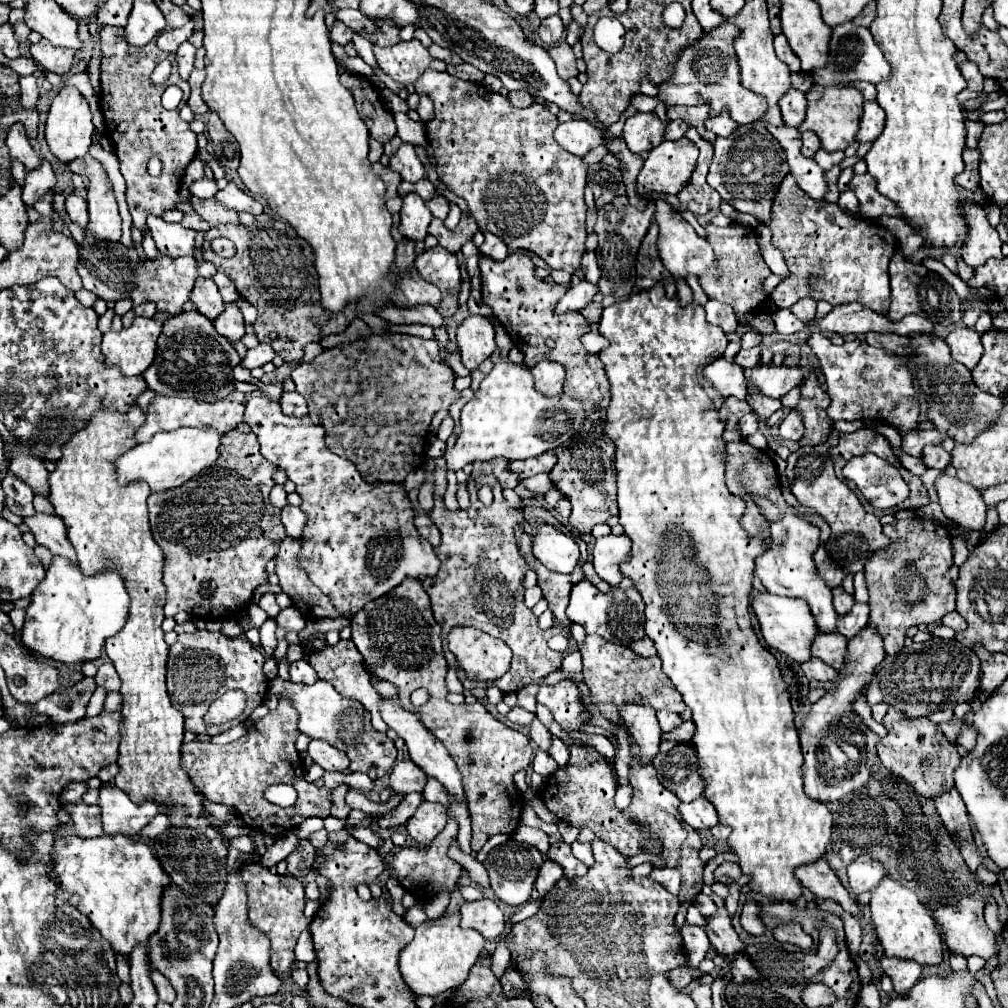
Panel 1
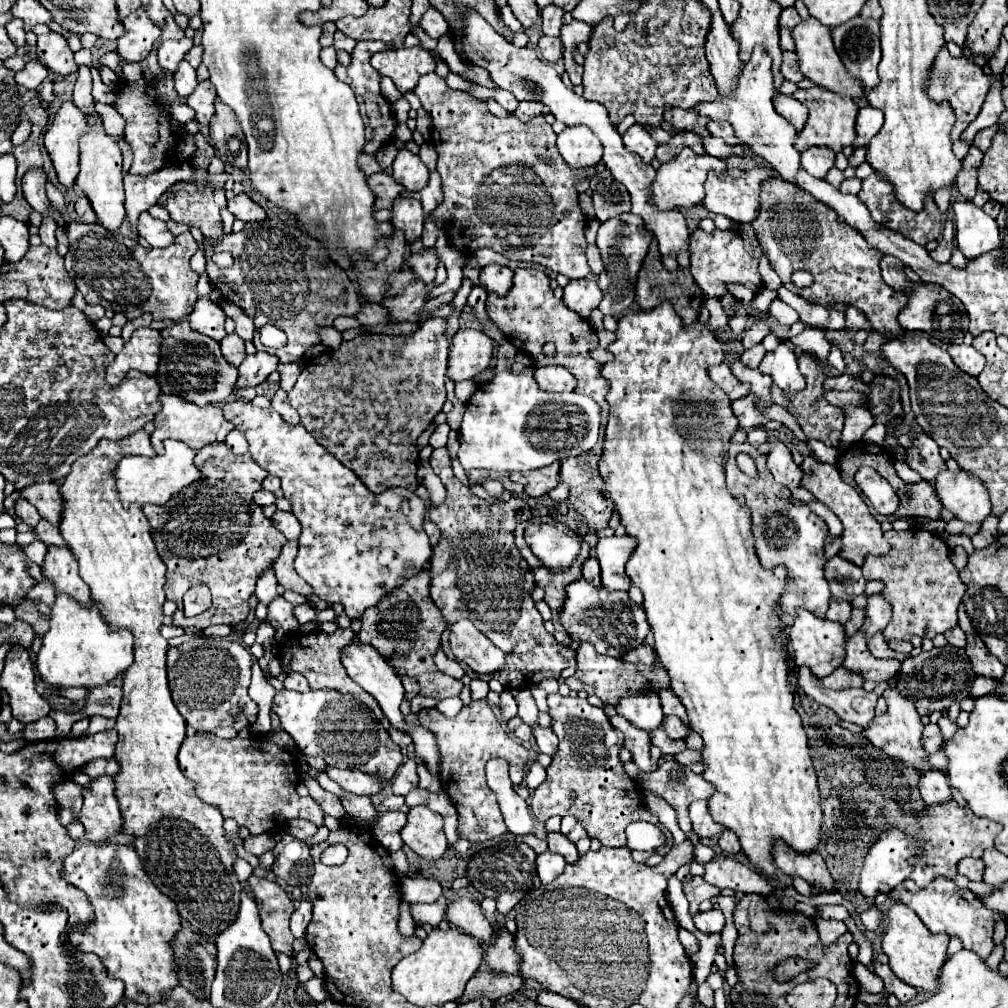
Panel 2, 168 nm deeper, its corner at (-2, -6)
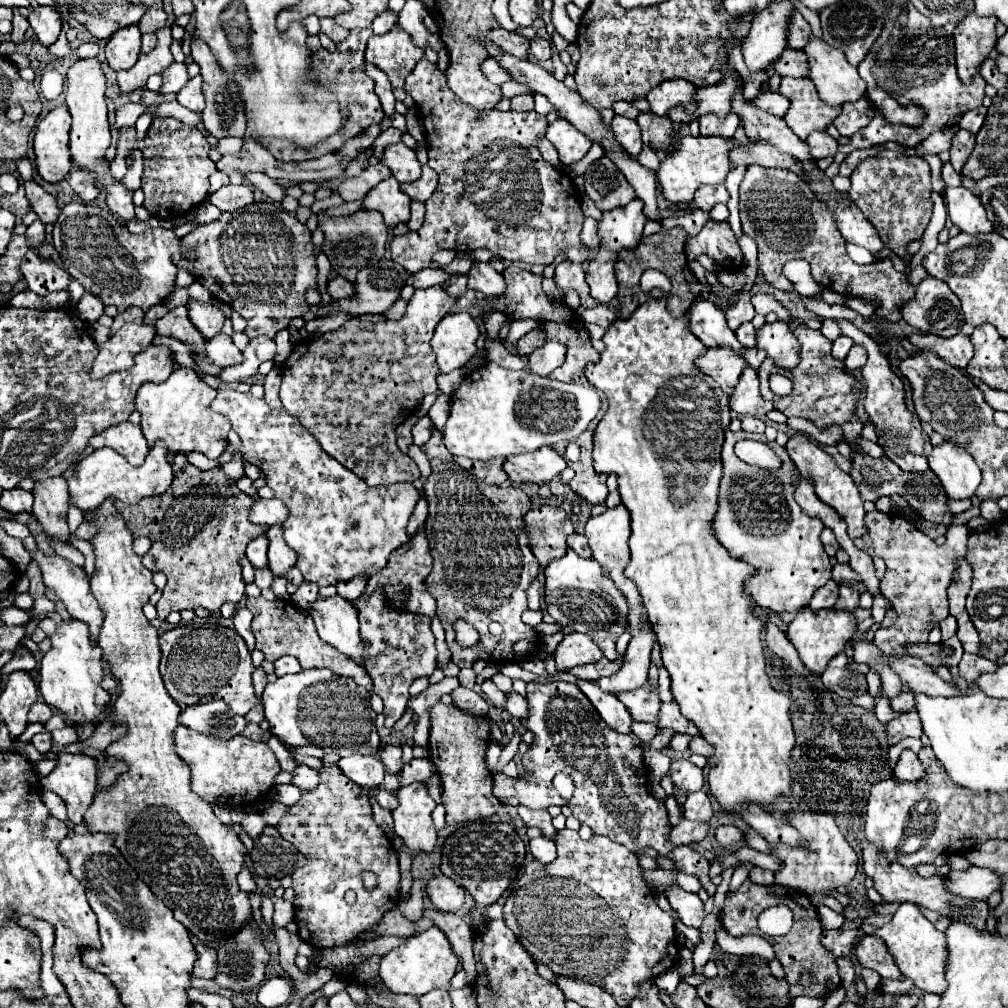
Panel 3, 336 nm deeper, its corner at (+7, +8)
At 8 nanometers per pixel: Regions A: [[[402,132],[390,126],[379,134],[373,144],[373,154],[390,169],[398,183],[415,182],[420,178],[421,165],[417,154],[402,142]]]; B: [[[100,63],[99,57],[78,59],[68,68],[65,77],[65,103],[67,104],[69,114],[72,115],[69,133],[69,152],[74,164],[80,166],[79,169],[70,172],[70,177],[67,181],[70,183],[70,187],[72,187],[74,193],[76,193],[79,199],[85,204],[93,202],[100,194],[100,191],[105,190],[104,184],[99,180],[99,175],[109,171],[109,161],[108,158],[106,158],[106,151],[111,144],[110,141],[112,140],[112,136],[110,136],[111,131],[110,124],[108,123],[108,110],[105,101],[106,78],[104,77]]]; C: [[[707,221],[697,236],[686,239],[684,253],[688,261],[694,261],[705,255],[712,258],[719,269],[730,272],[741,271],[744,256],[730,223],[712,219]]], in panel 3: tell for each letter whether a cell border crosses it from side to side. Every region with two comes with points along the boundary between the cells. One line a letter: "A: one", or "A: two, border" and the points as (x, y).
A: two, border (401, 141), (390, 143), (381, 153), (381, 159)
B: two, border (79, 169), (85, 169), (89, 173), (91, 183), (99, 191)
C: one

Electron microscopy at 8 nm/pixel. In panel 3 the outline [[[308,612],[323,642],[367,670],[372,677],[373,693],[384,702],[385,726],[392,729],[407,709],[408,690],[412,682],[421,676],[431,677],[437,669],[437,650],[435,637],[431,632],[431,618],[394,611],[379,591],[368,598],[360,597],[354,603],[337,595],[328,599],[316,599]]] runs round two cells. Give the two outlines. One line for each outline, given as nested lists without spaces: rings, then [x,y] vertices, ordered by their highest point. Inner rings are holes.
[[[379,591],[368,598],[358,598],[353,605],[358,610],[360,636],[369,643],[371,661],[366,670],[372,677],[373,693],[384,702],[385,726],[392,729],[407,709],[408,690],[412,682],[421,676],[431,677],[437,669],[437,650],[435,637],[431,632],[431,618],[394,611]]]
[[[340,596],[316,599],[309,607],[320,639],[367,669],[371,661],[369,643],[360,636],[358,610]]]

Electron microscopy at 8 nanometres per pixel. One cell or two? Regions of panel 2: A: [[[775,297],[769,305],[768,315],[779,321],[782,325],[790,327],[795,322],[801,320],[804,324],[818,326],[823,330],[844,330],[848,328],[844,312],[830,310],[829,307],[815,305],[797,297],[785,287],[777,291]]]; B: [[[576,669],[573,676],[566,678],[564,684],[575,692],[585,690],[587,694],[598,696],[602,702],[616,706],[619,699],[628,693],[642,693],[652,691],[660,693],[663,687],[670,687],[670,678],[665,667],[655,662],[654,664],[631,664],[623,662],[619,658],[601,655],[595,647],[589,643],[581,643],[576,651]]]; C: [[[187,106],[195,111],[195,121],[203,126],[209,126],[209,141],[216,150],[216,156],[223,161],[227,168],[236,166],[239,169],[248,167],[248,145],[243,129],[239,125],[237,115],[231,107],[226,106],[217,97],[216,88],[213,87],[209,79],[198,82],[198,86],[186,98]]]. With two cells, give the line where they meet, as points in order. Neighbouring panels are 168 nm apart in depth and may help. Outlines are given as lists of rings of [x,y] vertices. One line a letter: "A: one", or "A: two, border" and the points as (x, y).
A: two, border (778, 296), (798, 314), (800, 319)
B: one
C: two, border (218, 97), (213, 102), (214, 112), (208, 121), (208, 125)

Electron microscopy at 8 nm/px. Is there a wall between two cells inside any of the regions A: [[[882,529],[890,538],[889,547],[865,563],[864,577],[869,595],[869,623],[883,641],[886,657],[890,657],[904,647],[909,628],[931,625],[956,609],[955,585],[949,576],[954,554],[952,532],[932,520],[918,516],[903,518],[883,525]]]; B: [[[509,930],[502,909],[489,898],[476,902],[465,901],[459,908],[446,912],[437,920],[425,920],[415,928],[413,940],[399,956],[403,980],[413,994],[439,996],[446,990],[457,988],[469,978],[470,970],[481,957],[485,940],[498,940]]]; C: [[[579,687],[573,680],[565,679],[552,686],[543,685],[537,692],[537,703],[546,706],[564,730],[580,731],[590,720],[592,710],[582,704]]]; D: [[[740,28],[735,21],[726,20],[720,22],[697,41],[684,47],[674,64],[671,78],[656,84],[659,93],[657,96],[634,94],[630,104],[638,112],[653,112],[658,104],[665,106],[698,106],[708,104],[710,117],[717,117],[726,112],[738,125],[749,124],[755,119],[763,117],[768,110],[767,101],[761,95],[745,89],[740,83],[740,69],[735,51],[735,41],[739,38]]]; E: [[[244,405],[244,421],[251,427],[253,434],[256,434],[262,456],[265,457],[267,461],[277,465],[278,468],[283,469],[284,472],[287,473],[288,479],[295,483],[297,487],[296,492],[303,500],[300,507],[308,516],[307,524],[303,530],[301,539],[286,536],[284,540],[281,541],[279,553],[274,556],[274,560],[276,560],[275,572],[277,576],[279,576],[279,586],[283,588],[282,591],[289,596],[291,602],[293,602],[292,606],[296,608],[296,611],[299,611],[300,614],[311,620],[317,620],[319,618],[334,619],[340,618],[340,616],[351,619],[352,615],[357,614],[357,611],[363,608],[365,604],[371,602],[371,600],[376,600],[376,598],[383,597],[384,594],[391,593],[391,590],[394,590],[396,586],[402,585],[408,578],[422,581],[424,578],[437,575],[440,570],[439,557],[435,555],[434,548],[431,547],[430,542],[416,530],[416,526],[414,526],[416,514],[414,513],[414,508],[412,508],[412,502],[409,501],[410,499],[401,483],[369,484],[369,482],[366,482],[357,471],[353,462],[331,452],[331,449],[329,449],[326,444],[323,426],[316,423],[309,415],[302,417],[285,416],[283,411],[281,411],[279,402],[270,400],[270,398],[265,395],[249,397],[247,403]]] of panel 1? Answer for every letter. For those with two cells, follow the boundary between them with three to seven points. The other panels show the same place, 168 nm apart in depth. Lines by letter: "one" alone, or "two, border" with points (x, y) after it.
A: one
B: two, border (459, 908), (459, 923), (464, 928), (475, 929), (485, 939)
C: one
D: one
E: two, border (300, 539), (300, 550), (297, 555), (298, 563), (308, 577), (338, 609), (351, 615)

